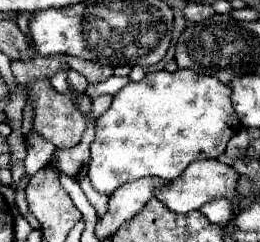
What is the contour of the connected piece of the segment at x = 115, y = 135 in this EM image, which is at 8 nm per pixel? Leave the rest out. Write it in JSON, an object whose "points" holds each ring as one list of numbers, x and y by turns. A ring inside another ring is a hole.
{"points":[[177,69,175,73,157,71,147,73,143,81,125,85,115,97,111,107,95,119,95,139,91,143,89,179,99,193,113,193,121,185,141,179,159,177,165,181,181,177,185,167,197,159,217,159,225,153,229,139,239,131,241,123,231,105,231,87,217,81,217,77,195,73,191,69]]}

